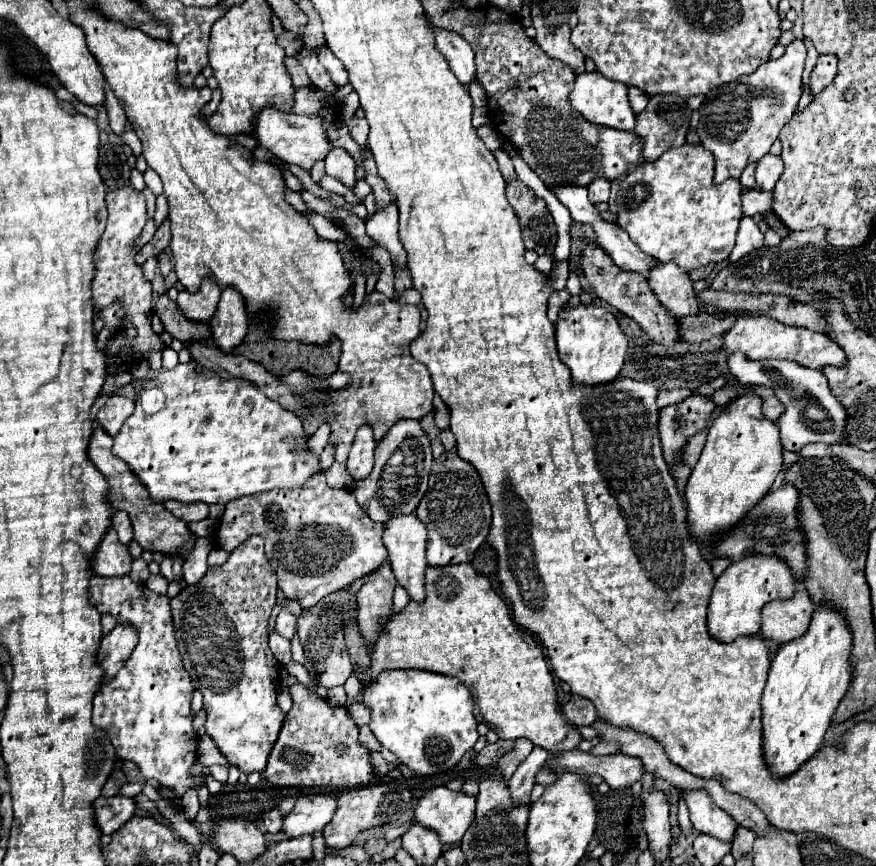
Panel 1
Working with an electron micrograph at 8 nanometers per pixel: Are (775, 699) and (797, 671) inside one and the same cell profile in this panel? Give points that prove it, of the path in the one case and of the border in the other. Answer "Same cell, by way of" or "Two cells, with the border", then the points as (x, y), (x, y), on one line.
Same cell, by way of (775, 697)

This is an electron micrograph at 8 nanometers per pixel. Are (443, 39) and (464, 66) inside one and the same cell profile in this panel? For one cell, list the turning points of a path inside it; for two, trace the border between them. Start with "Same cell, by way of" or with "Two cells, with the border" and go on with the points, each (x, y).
Same cell, by way of (454, 54)

